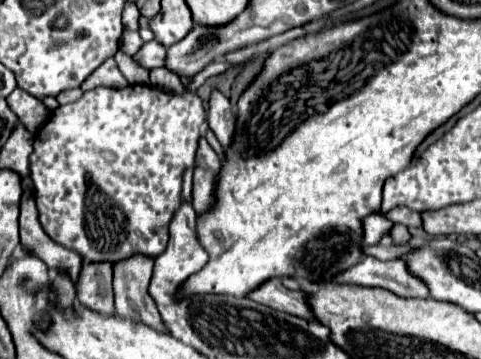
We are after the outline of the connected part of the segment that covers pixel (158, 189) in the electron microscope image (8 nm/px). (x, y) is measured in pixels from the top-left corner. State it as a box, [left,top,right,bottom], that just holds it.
[29,84,205,262]

